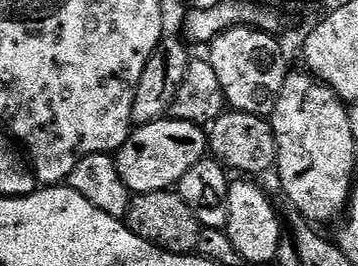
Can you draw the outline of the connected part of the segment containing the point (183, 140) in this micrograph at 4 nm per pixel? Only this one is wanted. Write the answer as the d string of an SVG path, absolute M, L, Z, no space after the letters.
M163 118L135 127L130 133L130 137L124 142L124 146L116 153L120 178L124 178L124 186L130 189L131 193L139 192L165 192L173 189L200 162L208 152L208 136L199 125L192 122L180 122L173 118Z

